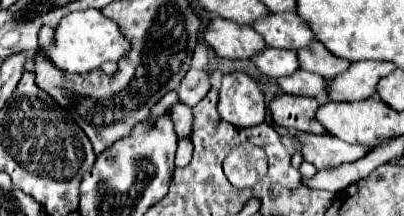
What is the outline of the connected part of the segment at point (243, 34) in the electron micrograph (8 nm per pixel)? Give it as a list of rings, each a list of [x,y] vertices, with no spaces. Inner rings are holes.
[[[211,18],[201,34],[203,42],[213,48],[221,58],[251,58],[255,50],[265,46],[263,38],[251,30],[251,26],[241,26],[225,18]]]

